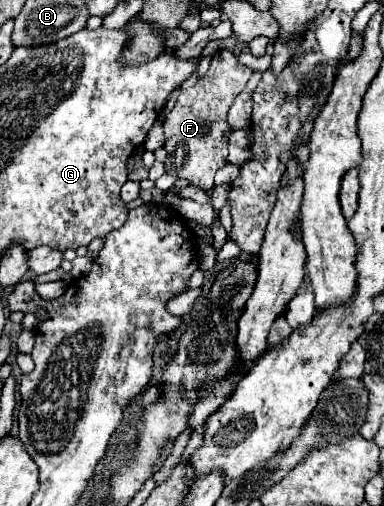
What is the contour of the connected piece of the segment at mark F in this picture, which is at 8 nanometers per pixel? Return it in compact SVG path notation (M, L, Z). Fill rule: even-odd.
M230 51L216 53L212 57L208 73L194 87L180 91L174 109L164 121L164 149L168 151L166 171L176 175L178 179L192 181L192 185L200 189L210 189L216 171L228 163L228 141L224 139L224 133L228 129L226 115L252 75L250 67L238 61L232 63L232 59L238 57Z

